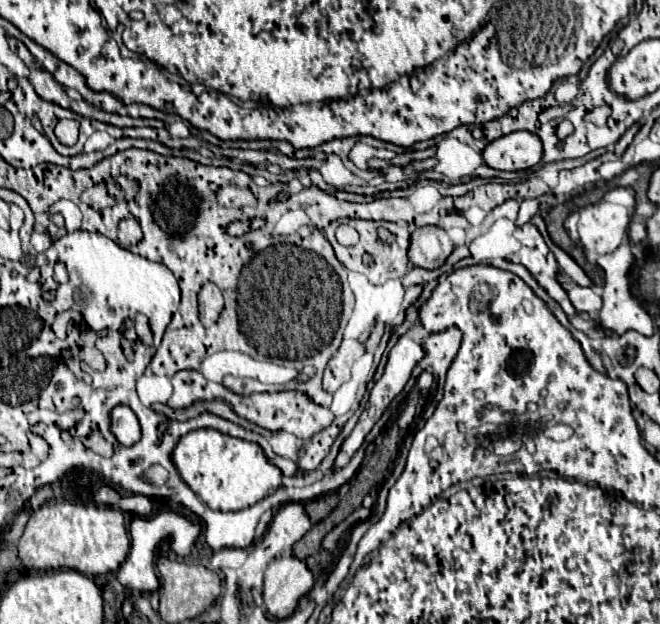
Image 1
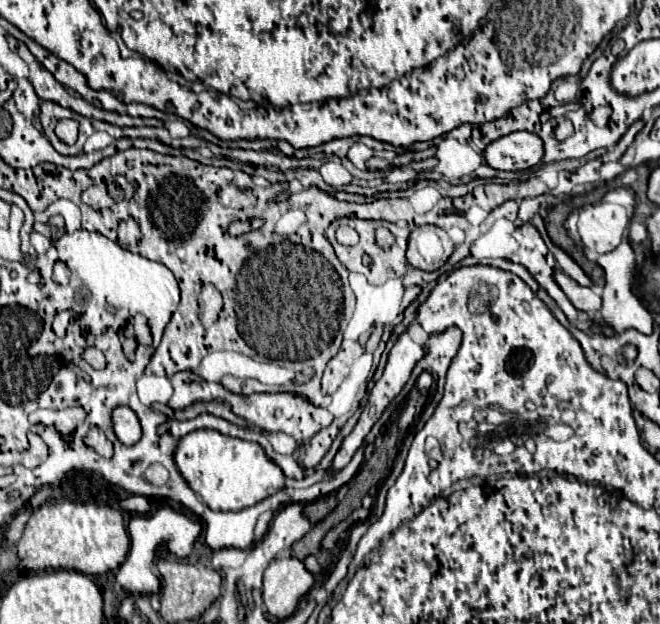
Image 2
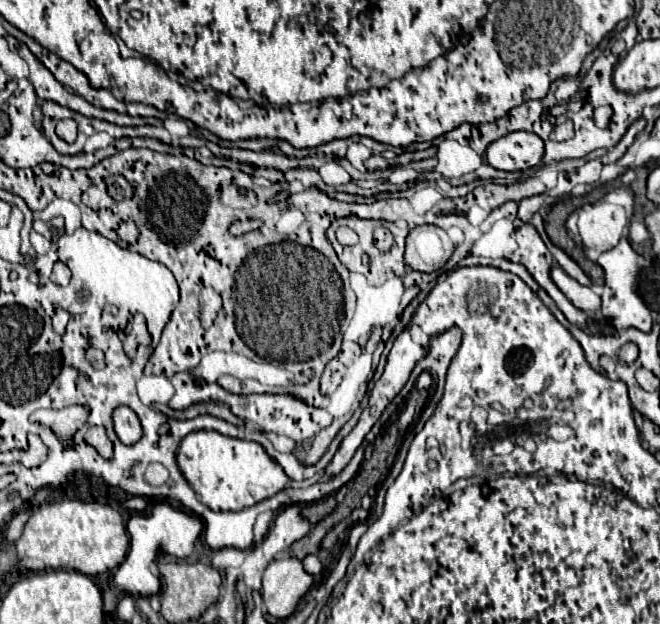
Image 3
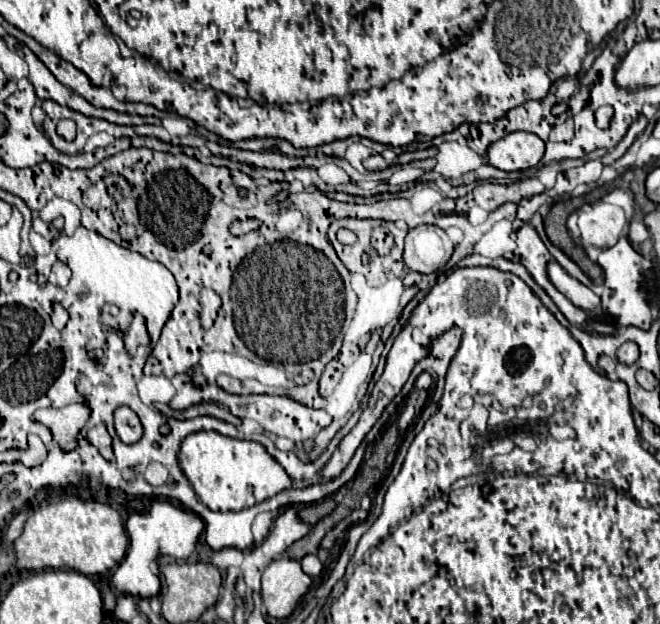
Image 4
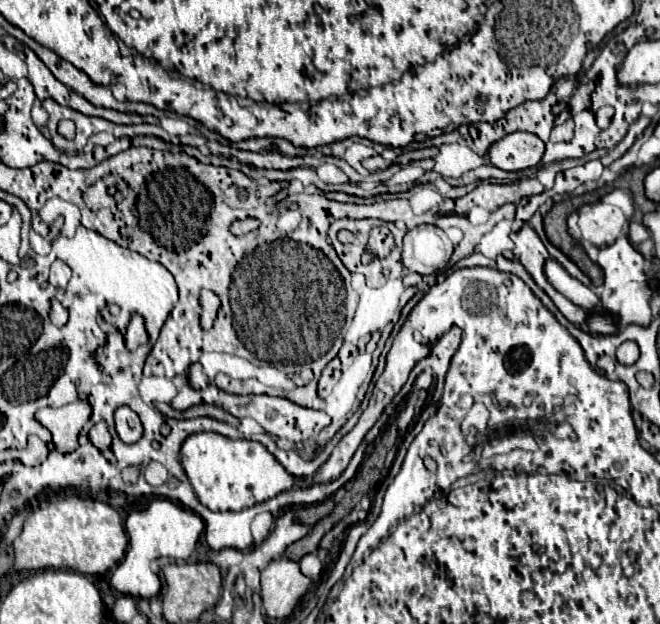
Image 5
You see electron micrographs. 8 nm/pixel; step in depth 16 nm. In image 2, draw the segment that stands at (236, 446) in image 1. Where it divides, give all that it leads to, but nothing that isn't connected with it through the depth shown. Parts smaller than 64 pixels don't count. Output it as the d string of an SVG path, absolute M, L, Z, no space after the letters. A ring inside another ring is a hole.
M194 430L186 434L174 452L174 462L188 486L212 510L242 510L284 486L282 470L270 464L256 442L232 438L218 430Z

